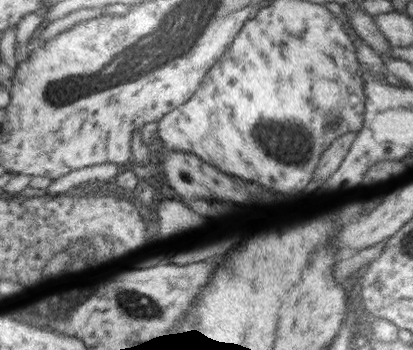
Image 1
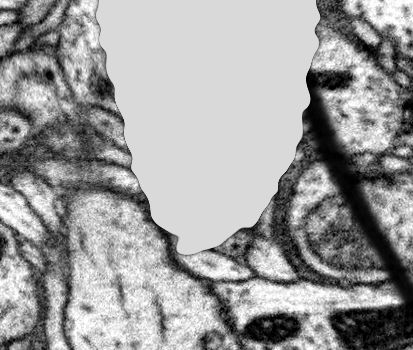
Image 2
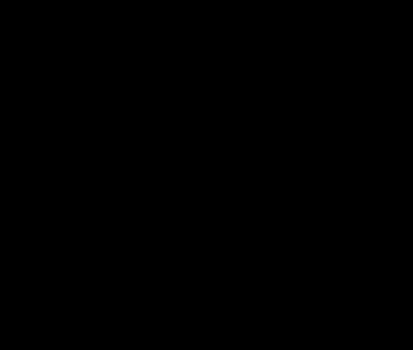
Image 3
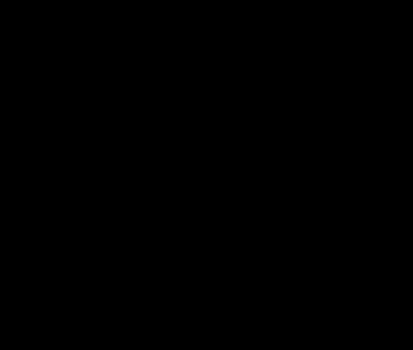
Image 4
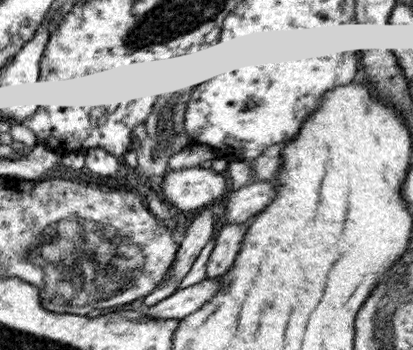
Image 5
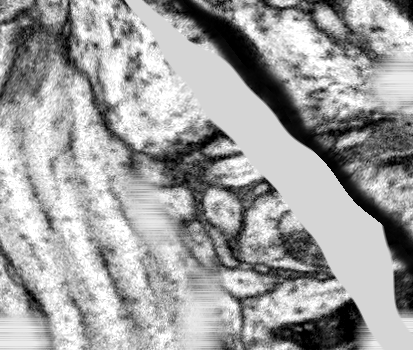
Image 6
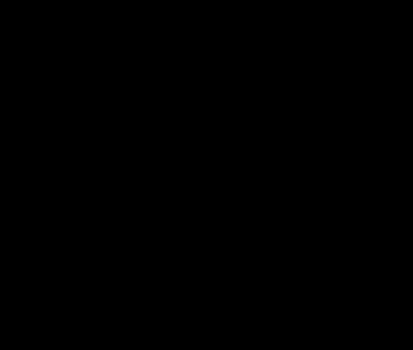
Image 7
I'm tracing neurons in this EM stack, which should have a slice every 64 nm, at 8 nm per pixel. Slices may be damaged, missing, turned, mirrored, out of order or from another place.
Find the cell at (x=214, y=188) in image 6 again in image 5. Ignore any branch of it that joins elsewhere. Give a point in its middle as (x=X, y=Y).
(x=200, y=229)

